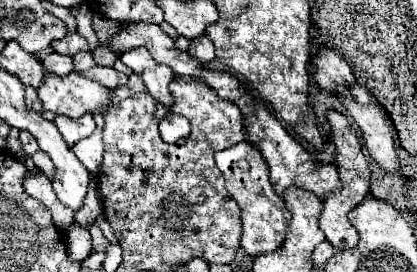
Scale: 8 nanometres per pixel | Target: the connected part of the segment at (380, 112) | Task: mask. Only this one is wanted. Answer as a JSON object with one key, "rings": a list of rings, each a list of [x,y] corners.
{"rings":[[[353,85],[347,97],[339,97],[353,121],[359,125],[369,155],[377,165],[387,173],[399,173],[401,161],[397,157],[393,125],[387,117],[387,111],[375,97],[361,85]]]}

